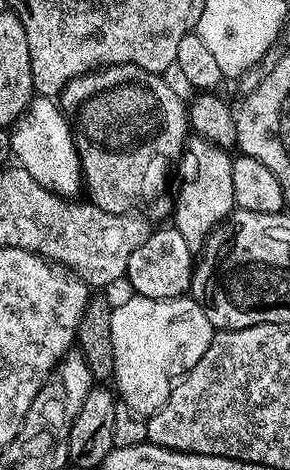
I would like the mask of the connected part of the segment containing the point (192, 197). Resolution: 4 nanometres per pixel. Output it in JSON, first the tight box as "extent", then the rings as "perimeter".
{"extent":[170,136,237,252],"perimeter":[[[195,136],[189,137],[188,141],[184,144],[184,153],[181,154],[180,160],[178,163],[178,174],[180,170],[180,187],[176,190],[176,202],[174,198],[174,205],[170,210],[170,222],[171,225],[178,232],[182,232],[182,236],[186,239],[186,245],[192,249],[193,252],[199,252],[199,250],[204,247],[204,242],[206,239],[210,237],[212,234],[212,230],[214,227],[219,226],[221,222],[224,221],[225,218],[228,217],[229,214],[232,213],[233,210],[237,209],[237,205],[235,202],[234,196],[234,187],[233,187],[233,173],[231,171],[231,166],[233,162],[233,155],[229,153],[227,149],[223,146],[216,146],[210,140],[202,140],[201,138],[197,138]]]}

